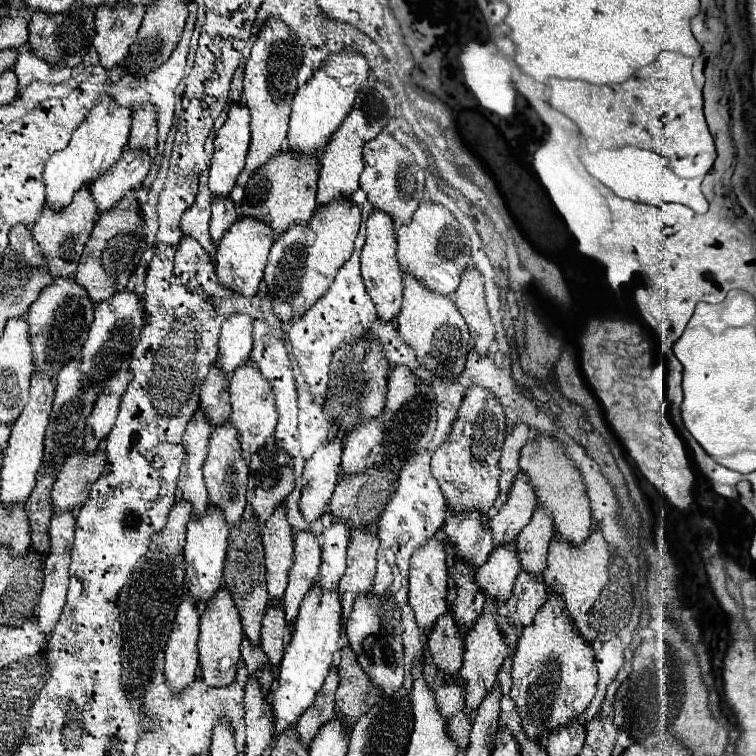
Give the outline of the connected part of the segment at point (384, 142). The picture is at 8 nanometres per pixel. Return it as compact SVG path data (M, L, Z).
M387 127L381 129L381 133L375 139L365 143L363 161L365 169L361 173L361 187L365 189L371 207L391 215L397 225L407 223L423 199L423 189L425 189L423 167L415 161L413 153L387 131Z

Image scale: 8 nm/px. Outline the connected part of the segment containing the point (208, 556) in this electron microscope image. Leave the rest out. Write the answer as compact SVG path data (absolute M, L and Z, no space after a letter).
M209 505L201 519L189 519L187 527L187 545L185 545L185 575L189 583L189 591L197 601L209 601L219 585L223 583L223 563L225 563L225 547L229 537L229 525L225 523L225 515L219 507Z

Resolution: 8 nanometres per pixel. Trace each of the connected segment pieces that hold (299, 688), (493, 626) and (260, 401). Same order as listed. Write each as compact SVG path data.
M315 583L305 595L305 601L301 601L291 643L285 649L279 675L269 693L277 731L293 727L301 713L315 701L315 695L321 689L329 667L333 665L335 655L345 643L341 633L341 601L337 591L321 591L319 583Z
M487 599L487 605L479 615L477 623L473 623L469 633L465 635L465 655L463 655L463 667L459 671L461 679L465 679L465 693L467 693L465 701L467 701L469 713L477 711L483 697L493 689L497 681L497 671L507 657L509 657L509 645L505 643L503 633L499 631L499 625L497 625L497 601Z
M249 357L243 363L243 367L233 371L229 393L231 393L231 407L233 407L231 421L233 421L233 425L237 427L237 431L241 435L243 453L249 455L249 453L261 449L265 445L265 441L275 431L277 409L275 409L275 399L273 399L273 387L269 387L269 381L265 377L261 377L261 371L257 371L257 365Z

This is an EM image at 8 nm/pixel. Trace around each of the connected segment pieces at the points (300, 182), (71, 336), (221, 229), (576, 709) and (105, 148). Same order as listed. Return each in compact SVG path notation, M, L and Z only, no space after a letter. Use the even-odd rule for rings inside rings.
M289 147L281 149L261 171L255 171L245 187L241 201L241 213L245 217L257 217L275 233L283 233L293 223L307 223L317 207L317 179L319 179L319 157L317 155L293 155Z
M55 279L41 291L39 299L27 311L31 345L35 351L33 361L37 369L61 369L81 351L89 325L93 323L93 307L95 303L89 299L87 291L75 283L75 279Z
M231 197L215 199L213 201L213 215L211 215L211 229L209 229L213 241L219 241L235 219L237 219L237 211L235 211L233 199Z
M549 593L547 601L537 611L531 625L523 627L521 639L513 657L513 687L511 687L511 699L519 707L523 731L531 739L539 739L545 743L547 733L553 727L567 725L571 719L581 715L597 691L597 667L595 667L595 655L591 643L577 631L573 621L569 619L569 613L565 611L565 601L557 593Z
M99 95L99 101L89 111L89 115L77 125L69 145L57 153L45 165L45 189L47 189L47 205L55 211L63 209L71 203L73 195L85 183L93 183L101 173L105 173L119 157L129 139L131 131L131 109L115 103L111 95Z

